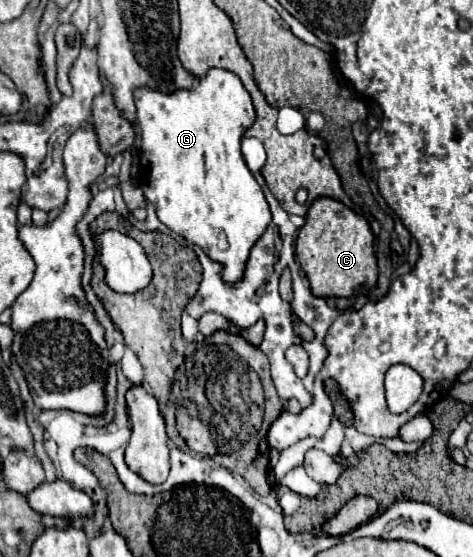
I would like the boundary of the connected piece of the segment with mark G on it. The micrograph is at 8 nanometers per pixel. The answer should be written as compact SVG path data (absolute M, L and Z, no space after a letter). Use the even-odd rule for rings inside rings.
M208 68L208 72L200 78L200 84L192 90L178 88L166 94L156 88L142 86L134 92L134 100L140 126L140 170L136 180L144 196L156 206L158 220L188 242L198 244L212 260L224 264L222 276L226 282L240 280L250 248L270 224L270 208L264 192L240 152L240 140L256 120L248 90L234 72L226 68ZM220 230L226 244L218 244Z

